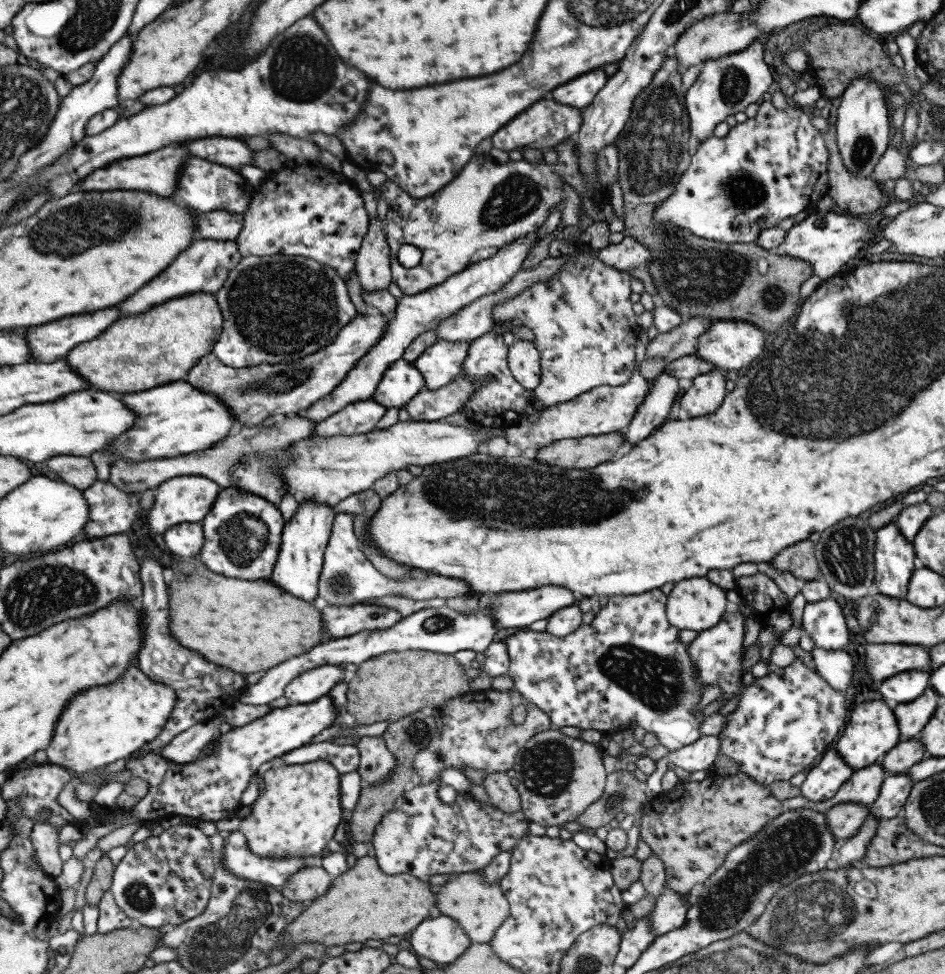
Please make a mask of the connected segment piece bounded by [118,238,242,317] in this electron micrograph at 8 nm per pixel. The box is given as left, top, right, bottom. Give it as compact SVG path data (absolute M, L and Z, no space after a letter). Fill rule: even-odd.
M198 238L177 258L174 264L170 264L168 269L154 277L146 288L138 290L132 298L118 304L121 317L140 314L164 301L190 293L202 291L215 294L224 284L230 270L240 263L241 258L236 241Z

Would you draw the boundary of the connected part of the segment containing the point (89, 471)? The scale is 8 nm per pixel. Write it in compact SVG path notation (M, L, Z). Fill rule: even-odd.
M74 455L55 456L44 461L61 480L80 490L92 486L97 480L96 467L90 457Z

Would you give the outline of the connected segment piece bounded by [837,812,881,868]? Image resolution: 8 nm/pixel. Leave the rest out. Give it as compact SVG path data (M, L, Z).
M870 812L869 816L871 818L867 818L866 824L862 824L858 832L850 838L847 838L842 843L842 846L840 846L840 858L837 861L837 868L848 868L856 860L861 860L861 858L863 859L865 857L865 852L873 836L877 833L877 827L881 821Z

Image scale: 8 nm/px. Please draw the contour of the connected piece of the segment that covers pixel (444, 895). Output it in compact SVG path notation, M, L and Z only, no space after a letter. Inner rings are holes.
M480 871L460 873L450 877L435 892L435 906L442 915L449 916L459 922L466 936L473 943L489 943L498 927L509 915L509 902L497 884L484 884Z

